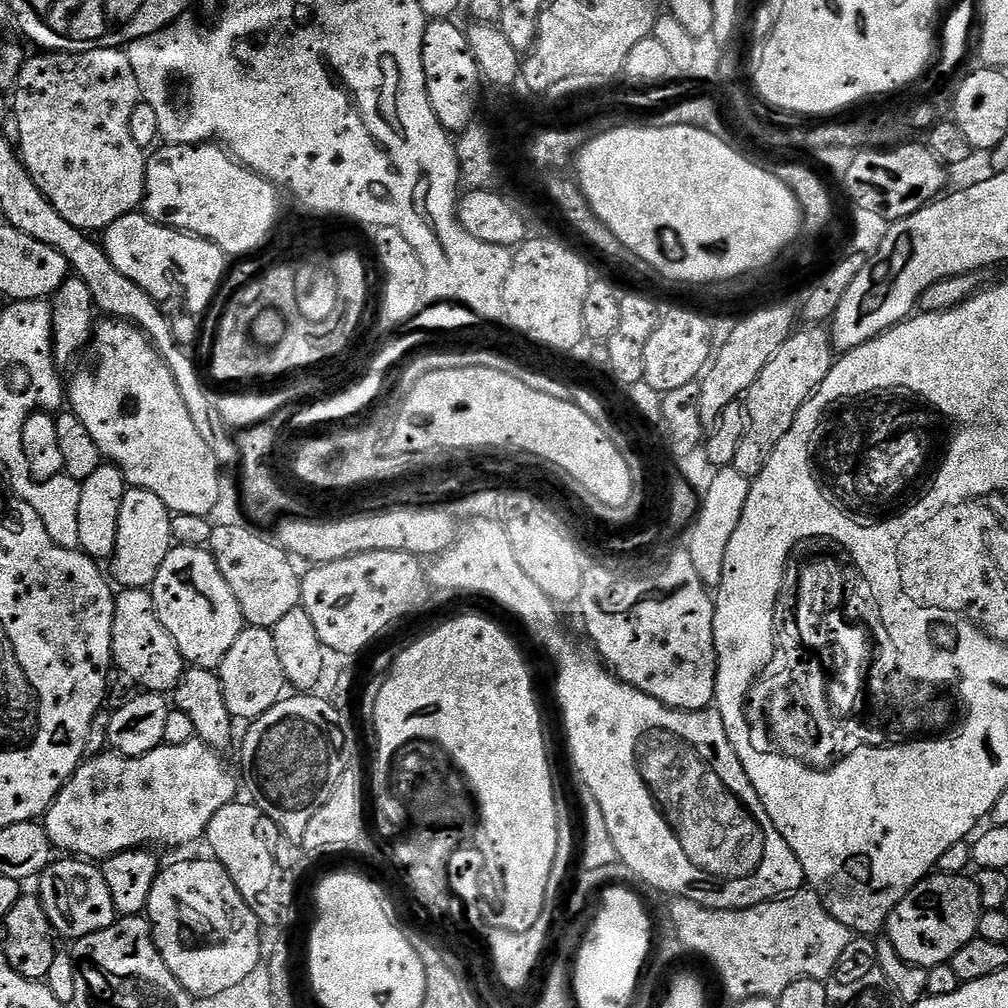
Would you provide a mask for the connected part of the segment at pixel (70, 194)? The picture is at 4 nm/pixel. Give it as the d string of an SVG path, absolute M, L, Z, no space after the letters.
M93 48L79 54L81 56L36 56L23 61L14 85L14 115L21 130L18 155L38 190L70 226L80 232L100 234L114 222L133 215L144 203L148 173L146 153L130 135L130 117L142 101L127 51Z

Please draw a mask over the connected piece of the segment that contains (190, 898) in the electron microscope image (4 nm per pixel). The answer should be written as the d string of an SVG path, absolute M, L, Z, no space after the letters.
M214 858L207 859L208 860L184 860L182 862L176 862L170 867L167 865L164 869L161 869L158 878L154 882L154 886L151 887L150 902L146 909L147 919L149 919L152 924L152 937L155 939L156 948L159 953L162 954L166 966L170 967L170 972L178 978L179 984L187 990L188 995L194 1000L212 998L217 994L222 994L225 990L230 990L233 986L238 986L238 984L244 982L256 968L261 967L264 956L264 953L262 954L262 935L264 935L264 932L259 918L254 914L252 908L248 906L246 900L244 900L242 894L240 894L240 890L236 888L236 884L234 884L232 878L230 878L230 874L223 868L221 863L217 862Z

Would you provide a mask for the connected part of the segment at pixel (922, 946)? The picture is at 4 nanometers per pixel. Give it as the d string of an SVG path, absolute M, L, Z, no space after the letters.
M933 874L914 886L890 914L886 935L894 942L894 950L906 962L923 968L949 963L966 942L977 939L981 914L980 895L975 879L964 874Z

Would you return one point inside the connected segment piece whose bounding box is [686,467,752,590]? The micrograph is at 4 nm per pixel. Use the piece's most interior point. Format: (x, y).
(721, 506)

